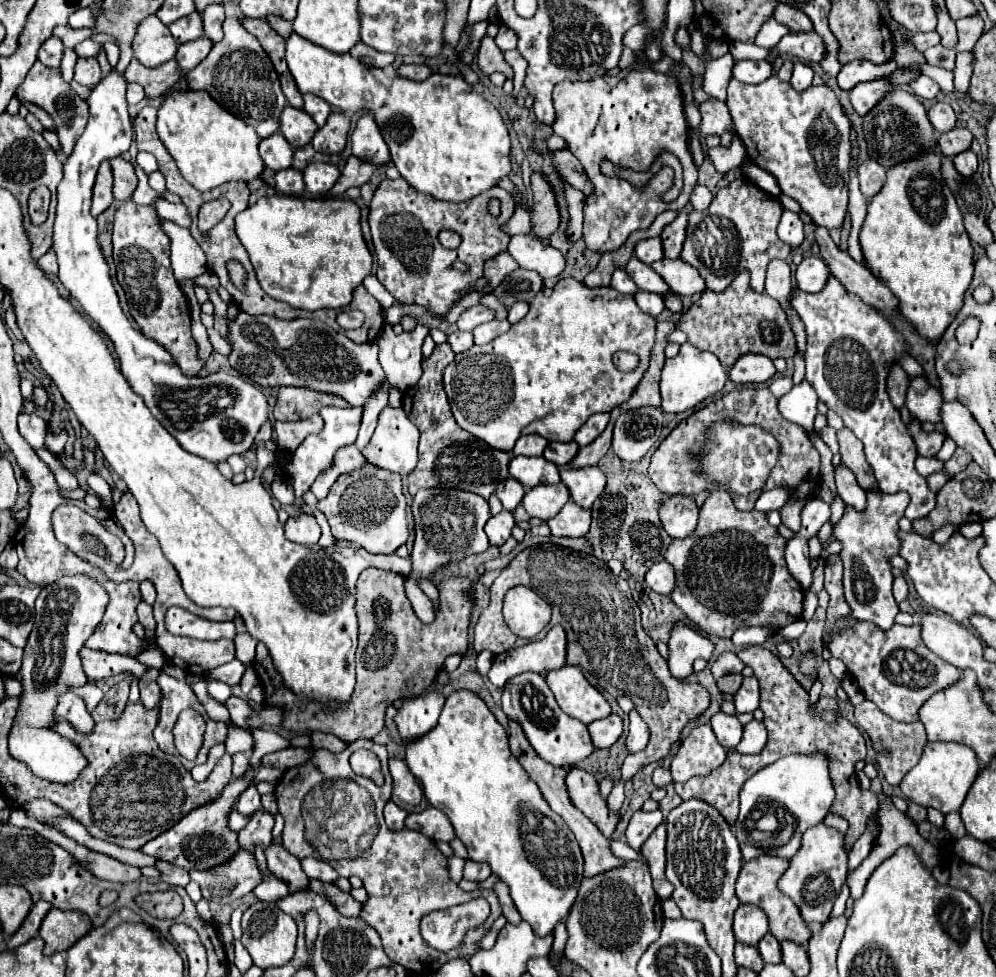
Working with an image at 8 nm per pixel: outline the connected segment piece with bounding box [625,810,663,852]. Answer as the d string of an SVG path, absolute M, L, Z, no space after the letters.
M653 810L653 812L635 812L629 826L627 826L627 844L633 848L633 850L641 850L641 846L645 844L645 840L651 836L651 832L655 830L657 824L663 822L663 816L659 810Z

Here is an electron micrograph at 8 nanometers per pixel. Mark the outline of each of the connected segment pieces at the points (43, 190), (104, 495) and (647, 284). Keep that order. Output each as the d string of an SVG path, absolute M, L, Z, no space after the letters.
M46 187L35 188L29 196L29 218L33 224L43 224L47 218L51 193Z
M91 474L89 476L89 488L101 498L101 502L107 506L109 504L109 508L113 506L113 498L111 498L111 486L101 478L101 476L97 476L97 474Z
M635 256L627 262L625 272L631 276L631 280L645 292L655 292L655 294L665 294L669 290L669 286L665 286L665 280L655 274L655 270L647 264L643 264L641 260L637 260Z

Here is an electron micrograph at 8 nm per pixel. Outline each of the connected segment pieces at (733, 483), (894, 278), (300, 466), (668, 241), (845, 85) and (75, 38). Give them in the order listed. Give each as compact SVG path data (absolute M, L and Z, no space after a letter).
M715 422L707 434L707 442L703 446L705 456L699 472L703 472L711 482L725 484L735 494L749 494L759 490L769 476L769 470L777 462L777 442L771 434L763 432L755 426L741 426L735 422Z
M929 152L903 166L887 170L887 182L881 192L869 202L867 218L863 222L859 244L865 258L865 266L877 276L899 300L899 314L911 322L915 332L929 342L937 342L947 326L961 310L963 296L973 280L973 248L963 226L961 212L957 210L951 190L941 182L939 170L941 156Z
M325 406L319 410L325 426L321 432L317 434L309 434L301 446L297 450L293 450L291 454L287 452L281 452L281 458L285 460L287 458L287 464L281 468L283 474L291 480L291 486L293 486L293 492L295 492L295 508L303 508L305 500L303 496L309 492L311 484L315 482L315 478L325 472L327 468L333 466L333 458L337 454L337 450L341 450L343 446L351 446L355 440L357 440L357 430L359 430L359 424L361 424L361 412L363 408L333 408L333 406Z
M679 212L679 216L663 228L661 240L665 248L665 258L679 258L685 242L685 230L687 230L687 214Z
M853 60L841 68L841 72L837 74L837 84L841 90L851 90L859 82L869 82L869 80L887 76L893 70L897 70L897 64L893 60L879 66L867 60Z
M69 25L56 26L53 30L53 35L57 36L65 48L73 48L77 42L89 38L93 34L93 30L73 30Z

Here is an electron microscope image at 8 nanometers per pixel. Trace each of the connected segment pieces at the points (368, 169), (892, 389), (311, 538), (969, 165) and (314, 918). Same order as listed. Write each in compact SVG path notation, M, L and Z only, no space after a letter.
M351 156L351 158L347 160L347 164L345 164L341 176L339 176L339 180L337 180L335 186L329 190L329 196L341 196L341 194L345 194L345 190L351 188L351 186L363 186L363 184L371 178L371 174L373 174L375 170L377 170L375 166L363 164L361 160L357 160L357 158Z
M891 366L887 374L887 394L895 408L901 408L905 404L905 390L909 386L909 376L903 372L901 366Z
M303 512L299 516L291 516L285 522L285 536L297 544L317 544L321 528L313 516Z
M965 150L965 152L957 154L957 156L953 156L953 164L963 176L971 176L977 170L979 162L977 162L977 156L971 150Z
M309 910L309 912L305 912L303 918L305 918L305 940L307 940L307 946L311 948L319 934L319 916L317 916L317 912Z

